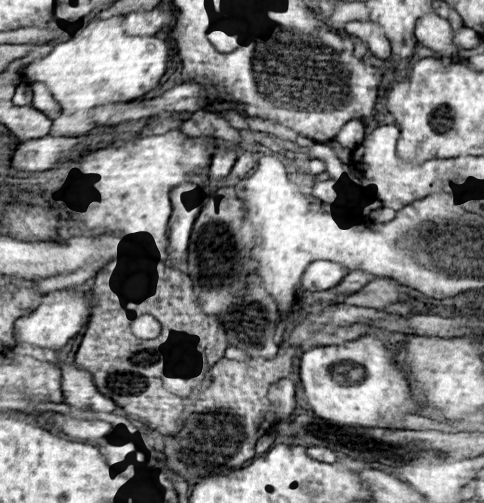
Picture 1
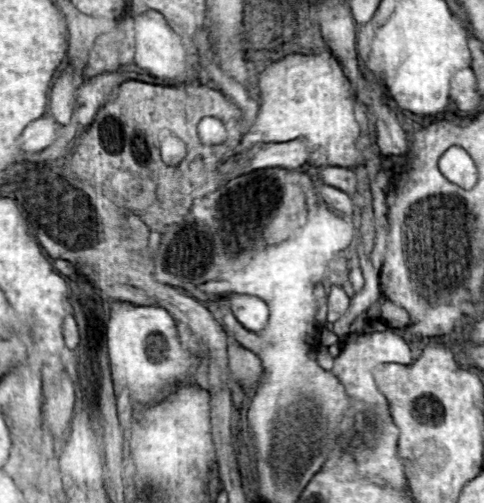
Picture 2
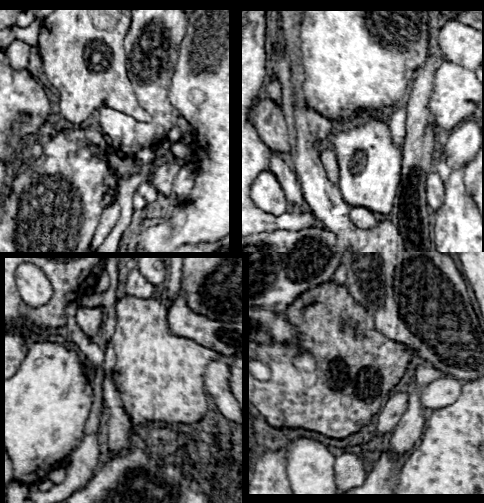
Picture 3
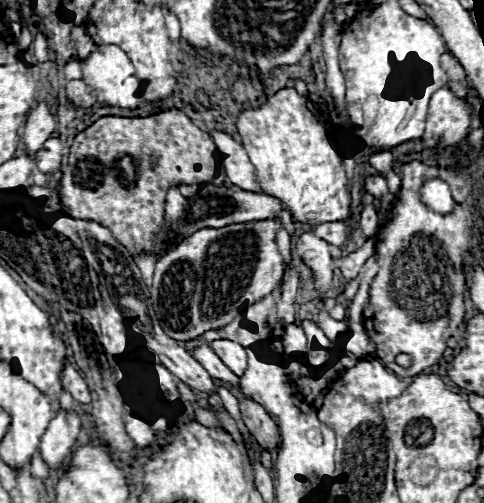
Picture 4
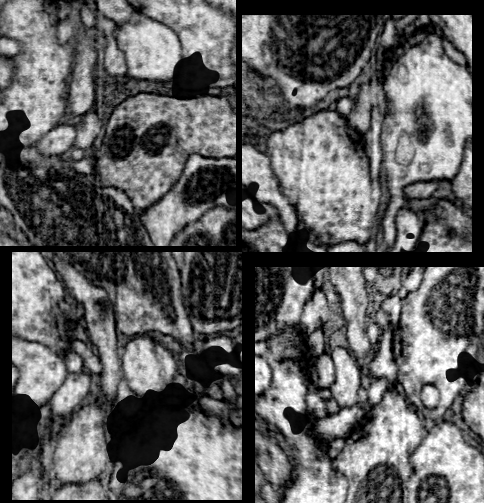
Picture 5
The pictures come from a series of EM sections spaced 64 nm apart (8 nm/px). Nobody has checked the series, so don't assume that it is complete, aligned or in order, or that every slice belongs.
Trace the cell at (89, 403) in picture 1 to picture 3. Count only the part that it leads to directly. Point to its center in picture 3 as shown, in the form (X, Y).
(395, 407)

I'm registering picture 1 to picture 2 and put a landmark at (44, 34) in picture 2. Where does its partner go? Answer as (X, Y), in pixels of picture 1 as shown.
(4, 434)

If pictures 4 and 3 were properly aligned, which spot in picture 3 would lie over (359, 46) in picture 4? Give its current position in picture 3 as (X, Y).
(61, 441)

